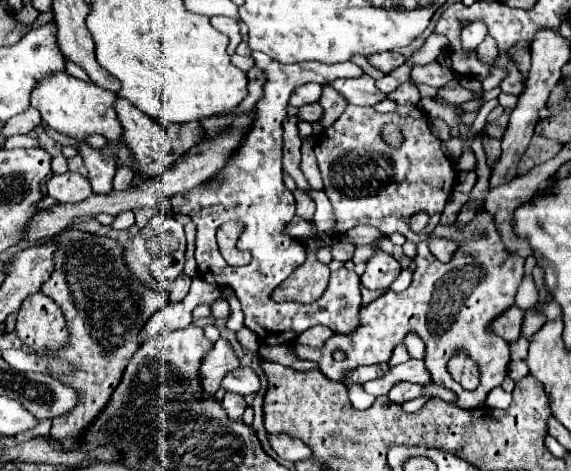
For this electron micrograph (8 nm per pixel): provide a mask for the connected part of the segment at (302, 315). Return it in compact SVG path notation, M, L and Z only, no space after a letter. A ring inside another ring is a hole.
M252 53L256 59L256 65L266 71L266 85L264 95L258 101L258 113L254 119L254 125L246 133L246 141L242 147L232 155L232 159L226 163L226 167L218 173L222 179L220 187L208 189L208 187L194 187L186 193L178 193L172 197L172 211L190 215L190 219L196 225L196 263L200 279L214 283L218 287L232 287L242 303L242 311L246 315L244 325L262 339L264 345L288 345L292 347L294 339L298 339L300 333L314 325L326 325L334 333L348 335L350 331L356 331L360 325L358 313L362 307L362 295L360 295L360 279L354 271L338 269L330 275L330 283L324 291L324 295L308 305L302 303L274 303L270 299L272 291L290 277L290 273L300 267L306 259L304 245L284 233L286 219L294 219L294 195L290 189L286 189L282 181L282 123L286 119L286 107L290 93L302 85L302 83L330 83L340 77L360 77L360 67L352 61L344 63L276 63L274 59L268 59L264 53ZM224 221L242 221L246 225L240 239L246 239L246 249L252 253L252 261L244 267L232 267L224 263L218 245L216 245L216 229ZM288 333L290 337L280 337L282 341L266 341L276 339L272 335Z

